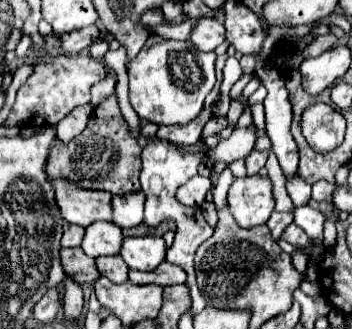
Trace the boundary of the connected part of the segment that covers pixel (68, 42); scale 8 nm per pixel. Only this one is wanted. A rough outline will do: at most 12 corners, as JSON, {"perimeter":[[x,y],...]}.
{"perimeter":[[94,25],[60,35],[64,53],[88,49],[98,37]]}

